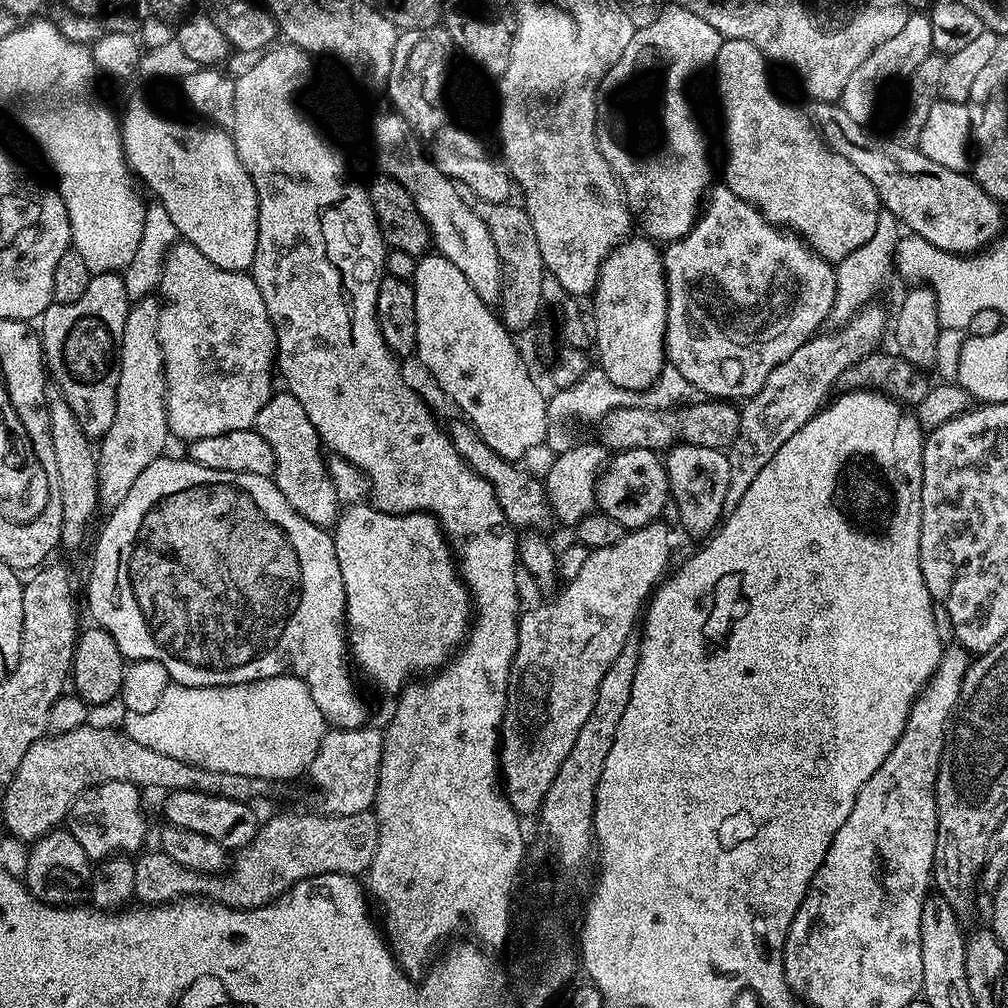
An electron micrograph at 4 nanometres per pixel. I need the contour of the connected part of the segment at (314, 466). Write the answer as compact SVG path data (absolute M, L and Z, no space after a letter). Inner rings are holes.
M287 390L273 391L266 406L258 410L254 431L262 434L266 442L270 442L270 450L274 450L274 479L278 490L286 494L286 502L290 502L290 506L294 506L302 518L314 522L319 528L331 529L336 523L342 502L337 499L332 480L328 477L322 441L316 433L314 422L310 422L310 414L306 414L302 407L302 402L298 402L298 398L294 398L294 394Z

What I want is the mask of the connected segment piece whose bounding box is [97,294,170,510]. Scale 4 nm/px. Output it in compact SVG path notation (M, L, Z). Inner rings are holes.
M155 295L142 297L133 303L128 310L126 326L122 330L122 346L120 347L120 373L118 374L118 390L116 391L116 409L114 410L114 422L110 430L102 437L98 444L97 470L99 474L100 503L105 509L117 508L130 494L130 486L150 466L150 462L159 460L165 455L164 448L170 441L168 431L168 411L164 408L164 355L158 342L158 330L160 329L160 305L161 301Z

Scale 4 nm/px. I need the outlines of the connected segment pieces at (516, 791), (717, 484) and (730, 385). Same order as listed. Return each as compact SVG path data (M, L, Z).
M653 522L645 528L625 531L610 546L591 549L589 557L578 571L578 576L567 581L553 600L523 613L518 626L518 650L508 679L508 697L504 707L504 720L500 724L500 767L502 791L517 814L539 813L546 790L558 774L566 754L578 738L578 730L594 710L592 688L598 690L606 670L622 654L622 646L633 639L632 627L637 627L642 609L656 585L669 571L668 555L672 544L668 541L668 528L664 522Z
M677 442L667 449L663 461L668 471L670 500L674 508L676 504L681 526L692 536L707 537L725 515L726 486L730 486L727 455L718 448Z
M719 186L707 193L706 207L696 218L696 224L682 238L671 241L663 249L665 270L665 284L668 287L668 317L665 326L665 346L667 363L678 368L684 378L688 380L699 393L708 398L721 398L733 401L736 397L747 398L758 394L766 382L769 374L777 368L798 346L806 343L811 336L821 331L824 319L827 321L834 306L836 297L836 270L829 261L823 260L815 248L807 240L796 235L795 232L771 224L764 213L760 212L750 202L738 198L727 186Z

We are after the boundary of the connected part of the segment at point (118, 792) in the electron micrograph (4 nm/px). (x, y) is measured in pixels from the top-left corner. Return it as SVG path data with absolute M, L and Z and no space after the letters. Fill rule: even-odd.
M106 781L86 789L70 806L66 829L78 840L90 861L103 862L117 854L139 853L145 847L148 824L144 821L140 794L141 789L130 782Z

